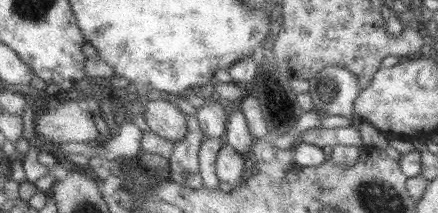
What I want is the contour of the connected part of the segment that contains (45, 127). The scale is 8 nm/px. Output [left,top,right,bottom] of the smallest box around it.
[34,100,100,145]

